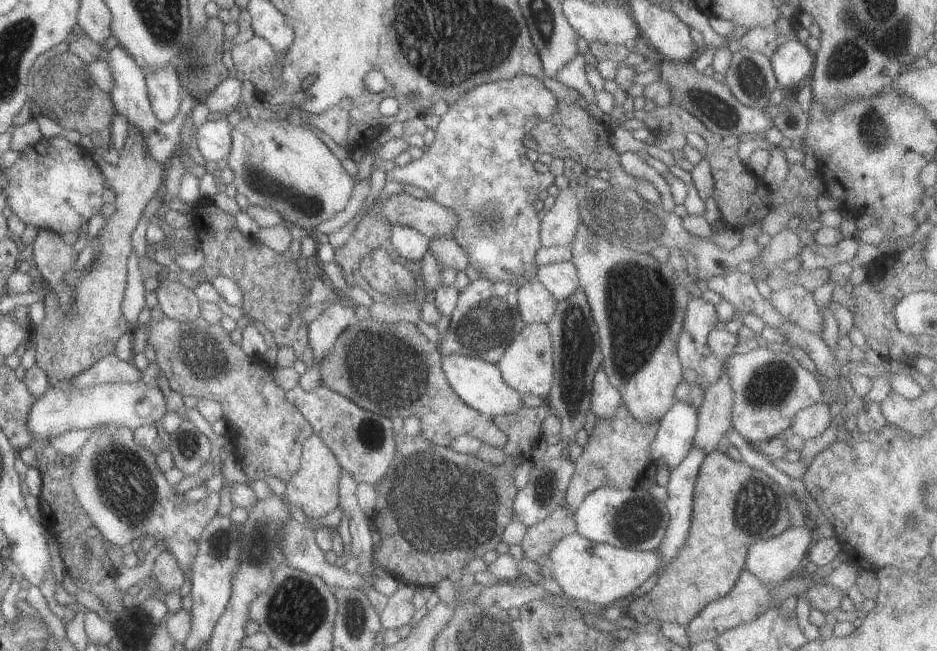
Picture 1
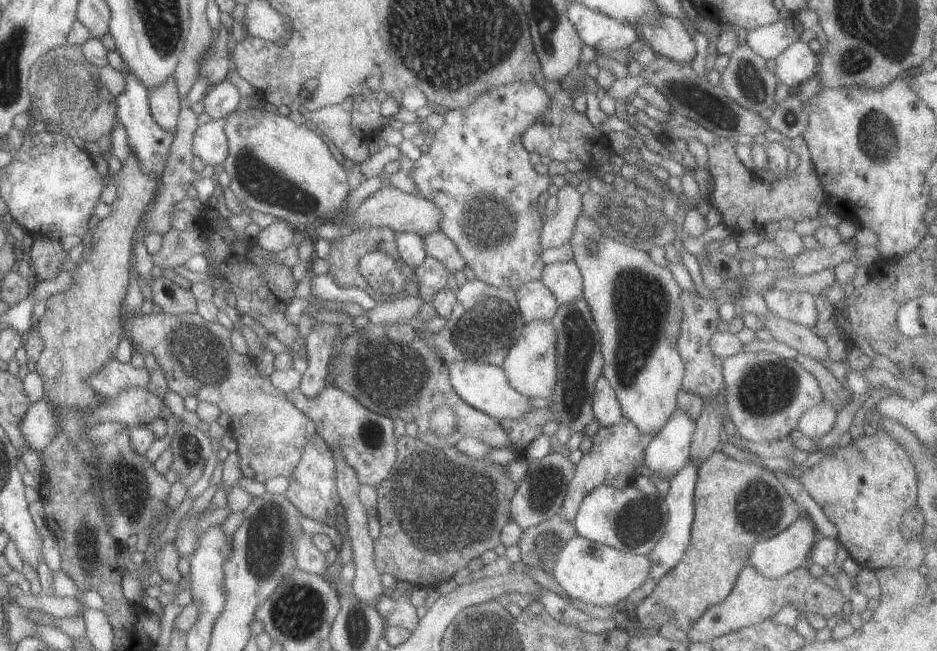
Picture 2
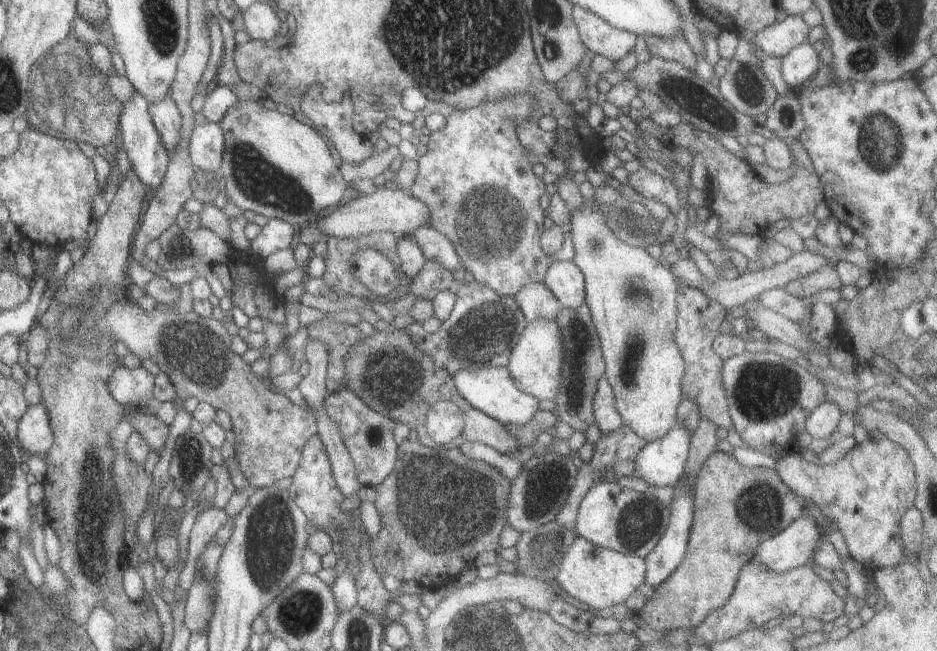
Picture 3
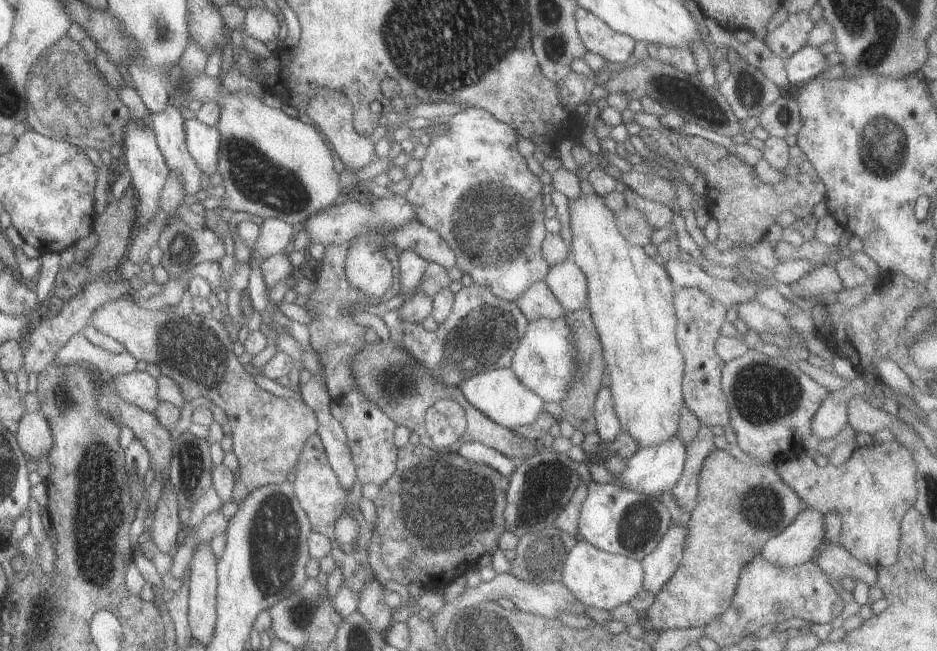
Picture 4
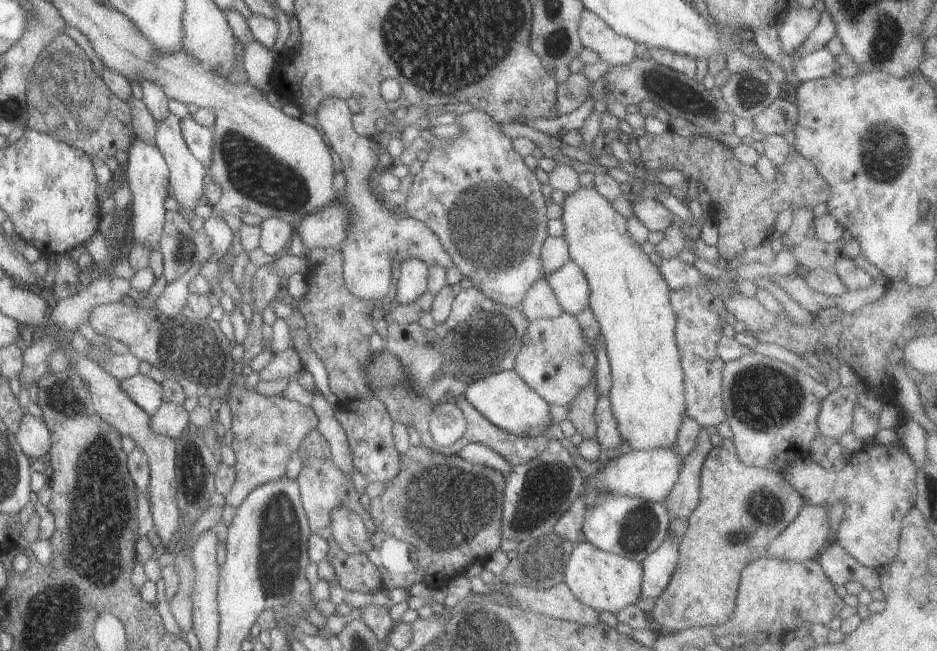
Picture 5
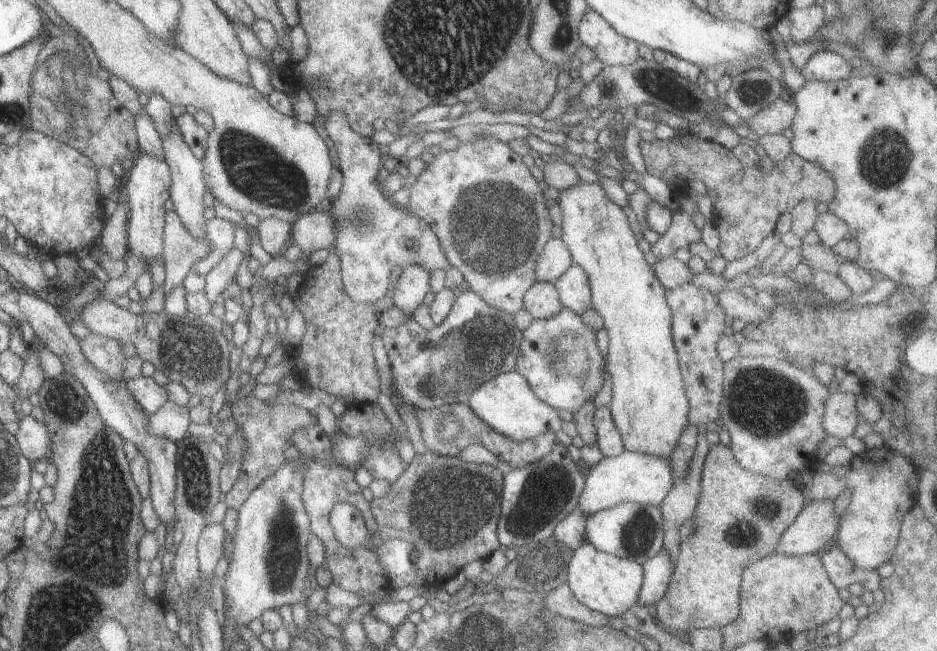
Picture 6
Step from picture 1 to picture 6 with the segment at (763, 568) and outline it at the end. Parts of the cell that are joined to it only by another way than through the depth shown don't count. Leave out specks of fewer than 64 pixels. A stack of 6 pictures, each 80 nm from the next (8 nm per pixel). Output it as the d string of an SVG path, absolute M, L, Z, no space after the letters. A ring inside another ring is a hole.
M833 501L805 502L795 520L781 533L773 552L791 556L821 552L840 523L840 515L833 511Z

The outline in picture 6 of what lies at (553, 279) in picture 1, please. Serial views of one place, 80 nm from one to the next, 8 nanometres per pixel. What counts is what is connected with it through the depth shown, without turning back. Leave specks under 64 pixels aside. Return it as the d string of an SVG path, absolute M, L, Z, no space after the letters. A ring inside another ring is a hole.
M573 263L558 279L551 282L555 287L563 309L580 315L590 307L590 288L587 275Z

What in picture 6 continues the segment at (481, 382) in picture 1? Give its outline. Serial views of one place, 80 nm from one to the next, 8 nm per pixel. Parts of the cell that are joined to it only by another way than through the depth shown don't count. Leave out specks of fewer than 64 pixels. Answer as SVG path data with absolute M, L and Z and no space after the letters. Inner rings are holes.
M505 371L497 374L495 378L485 381L473 392L469 392L469 398L465 404L473 411L475 416L481 419L491 430L513 439L514 441L526 441L543 433L555 433L561 430L561 419L557 410L548 404L541 402L531 392L527 381L513 371Z

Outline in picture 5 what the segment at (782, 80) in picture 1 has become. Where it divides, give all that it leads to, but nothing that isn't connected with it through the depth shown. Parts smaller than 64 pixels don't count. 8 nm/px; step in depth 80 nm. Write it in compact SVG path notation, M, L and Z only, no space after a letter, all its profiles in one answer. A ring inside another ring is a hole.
M817 49L813 52L792 59L792 70L794 79L799 83L816 78L830 77L838 74L839 66L834 55L827 49Z

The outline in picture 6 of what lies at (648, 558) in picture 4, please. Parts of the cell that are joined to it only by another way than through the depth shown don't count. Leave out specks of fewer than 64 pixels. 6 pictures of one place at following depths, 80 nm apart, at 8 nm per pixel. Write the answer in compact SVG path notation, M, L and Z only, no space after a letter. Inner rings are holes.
M661 550L642 565L642 583L636 598L638 605L655 604L667 588L673 565Z

